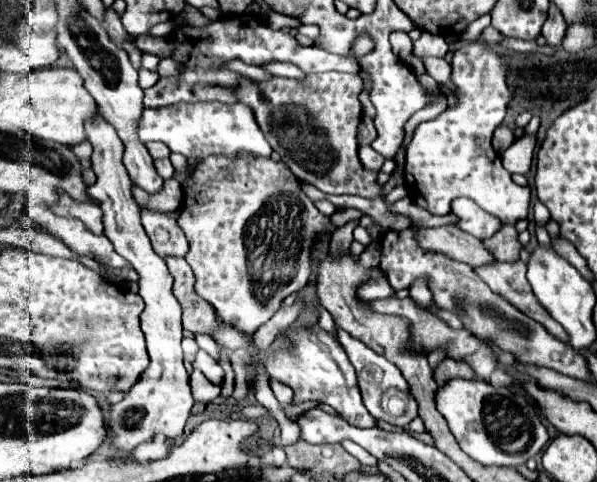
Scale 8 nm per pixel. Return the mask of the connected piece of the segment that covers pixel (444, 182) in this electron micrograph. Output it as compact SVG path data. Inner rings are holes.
M489 26L479 34L477 40L473 40L471 44L455 52L453 64L451 64L453 68L451 82L453 82L453 96L457 102L449 106L443 114L439 114L435 120L421 122L413 132L413 138L409 142L409 152L407 152L407 164L405 164L405 186L407 186L409 198L417 206L429 210L431 214L449 214L451 202L461 196L471 198L477 206L497 216L503 224L515 224L517 220L523 220L529 214L531 188L517 186L511 180L511 174L503 168L499 154L491 146L493 132L503 122L507 114L507 106L513 100L513 92L509 90L509 84L507 84L507 72L509 72L511 60L493 50L493 48L503 48L501 46L503 40L505 40L503 34L499 34L499 30Z

